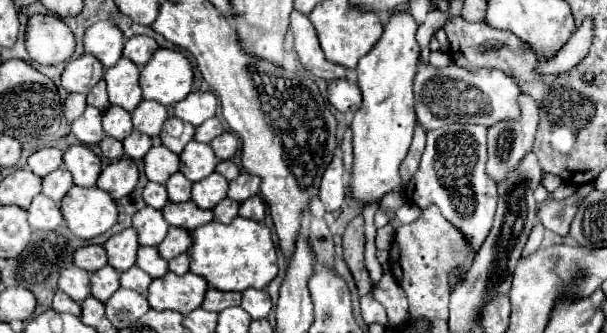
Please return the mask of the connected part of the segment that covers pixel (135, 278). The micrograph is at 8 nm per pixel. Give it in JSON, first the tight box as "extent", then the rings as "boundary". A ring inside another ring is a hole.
{"extent":[120,265,152,295],"boundary":[[[136,265],[120,275],[120,285],[124,289],[132,289],[132,291],[138,291],[142,295],[146,295],[150,281],[152,281],[152,277],[148,273],[144,273],[142,269],[138,269]]]}

